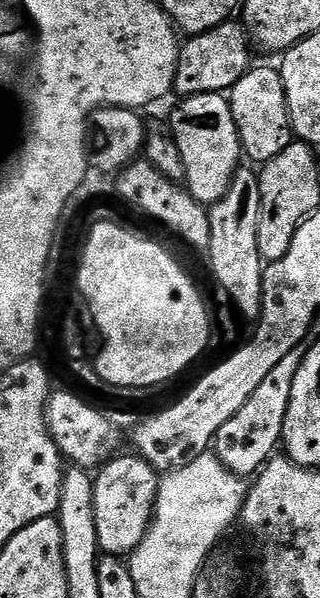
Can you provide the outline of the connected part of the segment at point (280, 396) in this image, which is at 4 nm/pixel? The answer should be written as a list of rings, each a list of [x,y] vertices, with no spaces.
[[[301,349],[288,352],[273,367],[268,376],[264,376],[263,382],[256,387],[256,392],[248,396],[248,401],[241,406],[220,428],[220,432],[212,443],[213,453],[224,465],[233,472],[243,476],[254,476],[261,471],[262,467],[275,457],[282,441],[284,432],[284,420],[288,416],[288,404],[292,400],[292,384],[296,380],[296,372],[302,363],[303,351]]]

